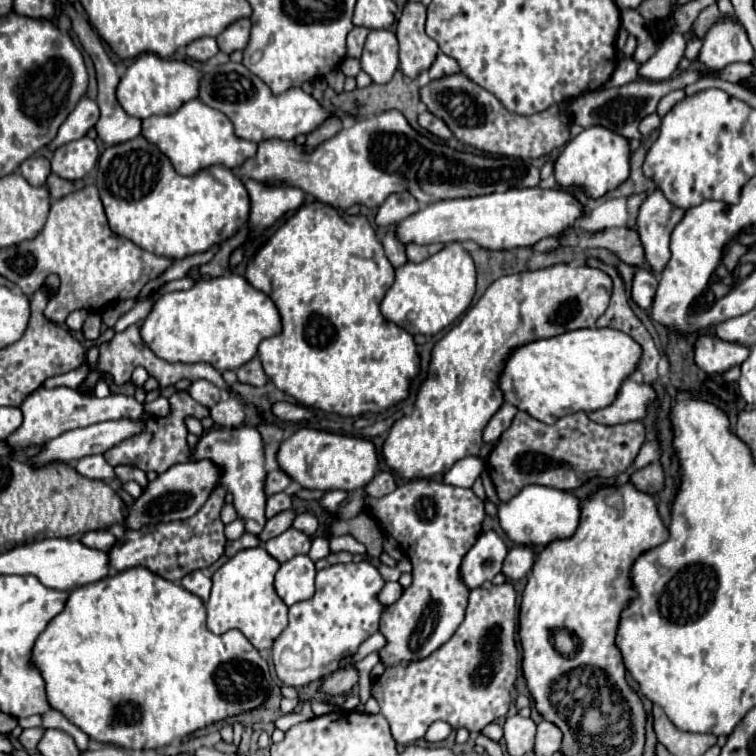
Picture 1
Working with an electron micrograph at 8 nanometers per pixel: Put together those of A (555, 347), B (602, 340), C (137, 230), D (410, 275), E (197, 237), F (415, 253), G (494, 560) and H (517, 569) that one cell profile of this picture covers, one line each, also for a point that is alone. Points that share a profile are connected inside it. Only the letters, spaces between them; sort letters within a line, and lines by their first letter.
A B
C E
D
F
G
H

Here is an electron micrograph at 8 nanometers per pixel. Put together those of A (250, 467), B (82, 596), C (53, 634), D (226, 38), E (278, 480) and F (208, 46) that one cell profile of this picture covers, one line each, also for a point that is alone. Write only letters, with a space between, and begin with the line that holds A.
A
B C
D
E
F

